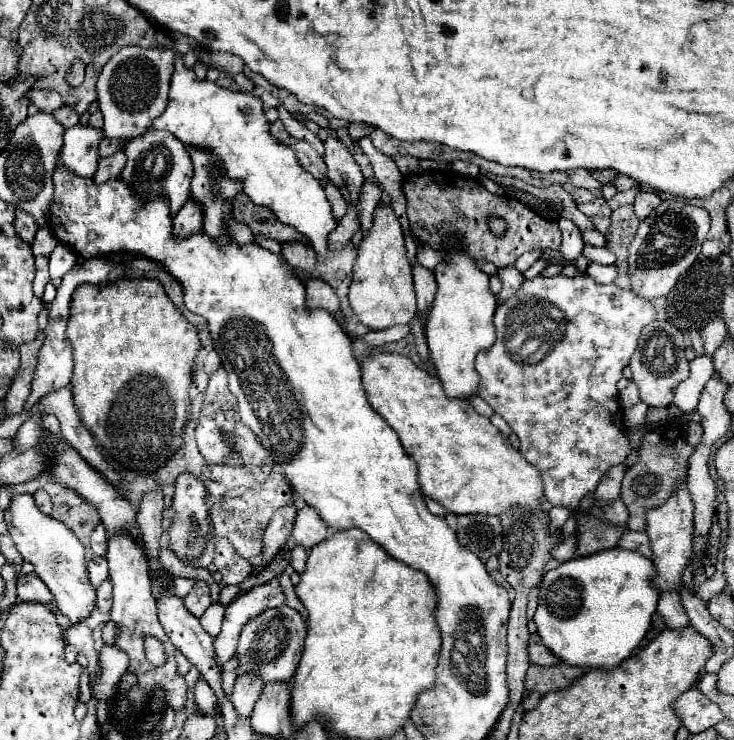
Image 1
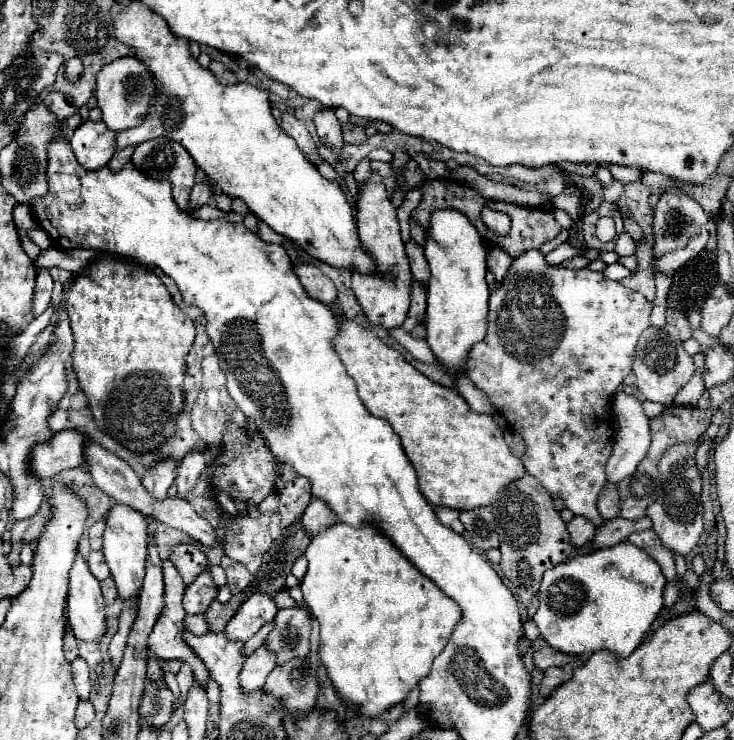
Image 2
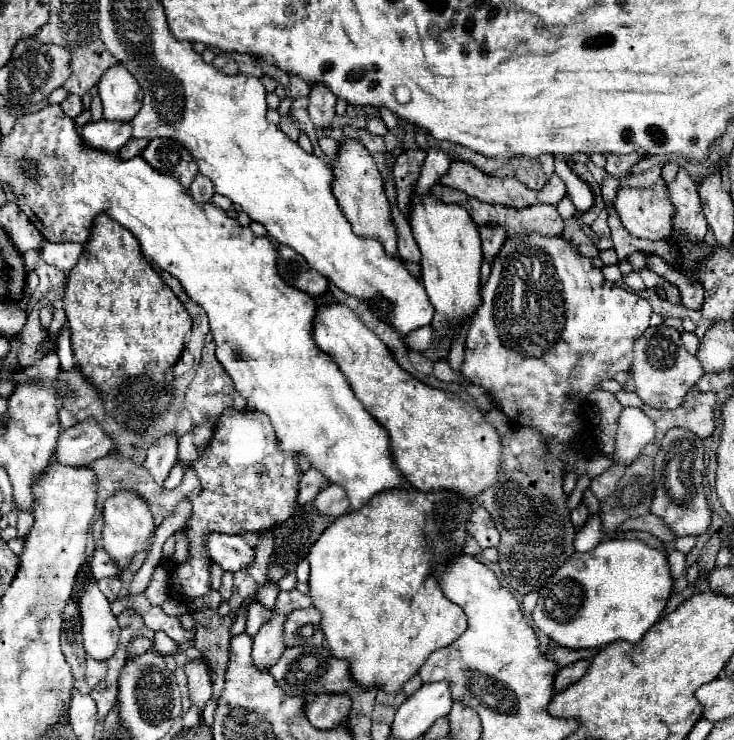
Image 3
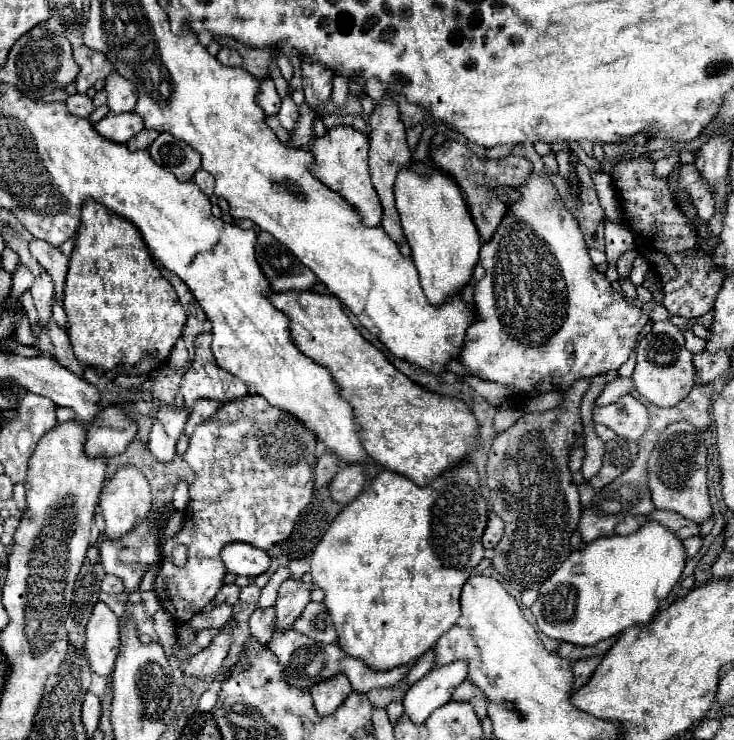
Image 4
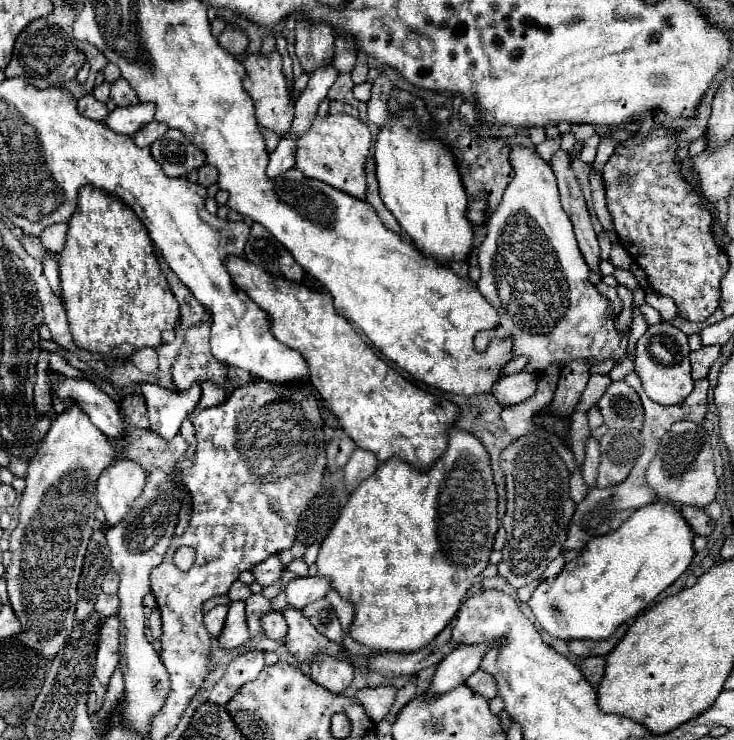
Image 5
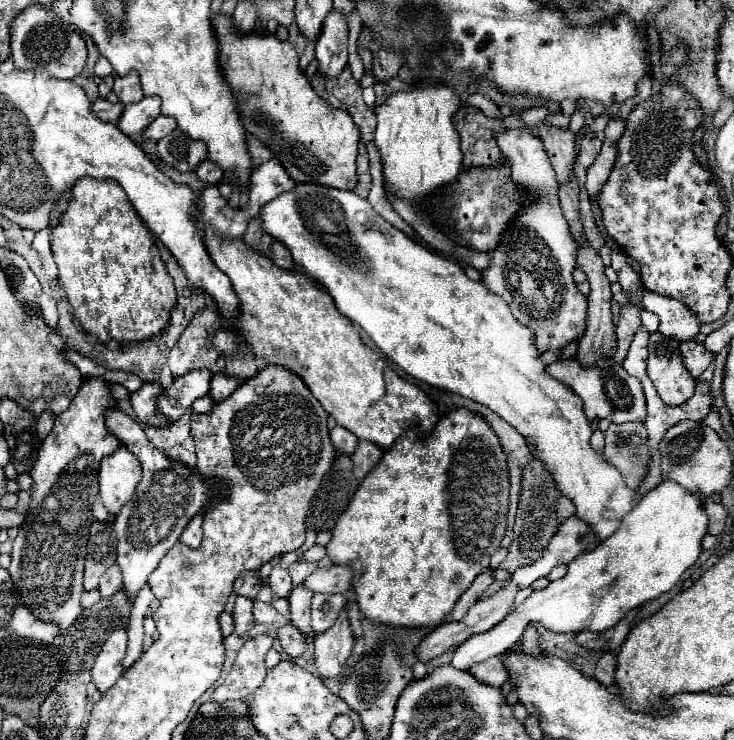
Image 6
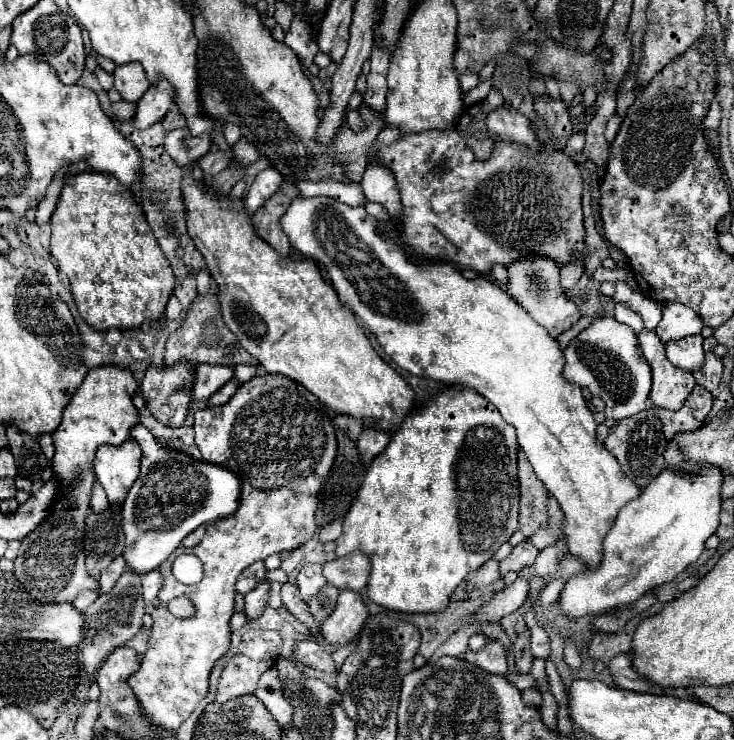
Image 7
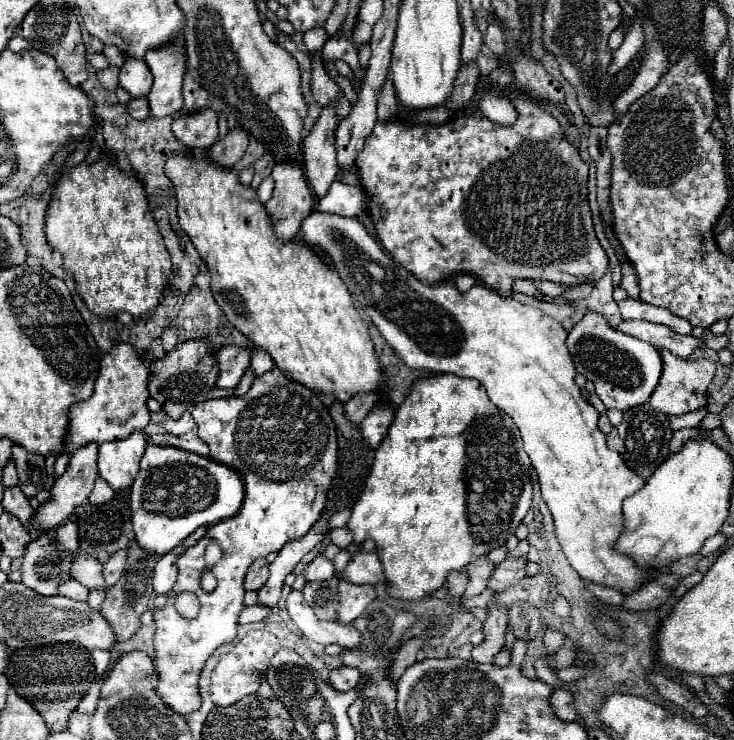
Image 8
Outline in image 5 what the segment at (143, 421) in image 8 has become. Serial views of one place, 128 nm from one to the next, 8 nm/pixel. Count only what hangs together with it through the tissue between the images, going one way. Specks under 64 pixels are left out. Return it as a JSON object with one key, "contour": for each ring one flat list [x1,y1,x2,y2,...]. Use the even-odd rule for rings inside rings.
{"contour":[[72,402,66,412,52,420,36,456,28,464,26,490,18,506,18,528,10,536,12,562,6,568,6,582,10,604,24,626,18,640,34,646,50,660,64,646,76,620,78,578,94,530,96,480,114,460,116,448]]}

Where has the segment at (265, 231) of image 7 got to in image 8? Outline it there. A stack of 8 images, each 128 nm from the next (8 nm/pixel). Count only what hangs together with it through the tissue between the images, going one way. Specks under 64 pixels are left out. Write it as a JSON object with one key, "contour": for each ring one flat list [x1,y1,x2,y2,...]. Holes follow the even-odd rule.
{"contour":[[276,162,272,178,276,186,272,200,266,202,266,210,270,212,278,238,292,240,298,234,302,220,314,212,316,202,308,188,304,170,298,164]]}

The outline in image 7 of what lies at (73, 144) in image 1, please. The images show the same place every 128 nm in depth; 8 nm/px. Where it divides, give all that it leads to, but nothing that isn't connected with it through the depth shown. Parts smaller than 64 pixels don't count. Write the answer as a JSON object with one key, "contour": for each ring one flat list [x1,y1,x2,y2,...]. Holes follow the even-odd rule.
{"contour":[[160,80,158,84,150,86,148,92,140,98,138,108,136,108,136,116,134,116,134,126,138,128,148,128,156,122,160,122,170,106,174,104,174,86,168,80]]}

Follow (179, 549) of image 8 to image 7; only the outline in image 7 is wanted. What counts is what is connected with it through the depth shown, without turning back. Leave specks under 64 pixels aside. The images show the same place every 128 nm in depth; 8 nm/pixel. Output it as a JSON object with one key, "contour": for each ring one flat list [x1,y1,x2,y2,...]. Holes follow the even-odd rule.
{"contour":[[158,568,146,572,142,576,142,590,144,590,142,596,144,596,144,602,152,602,158,596,162,584,164,584,164,578,162,578,162,574,160,574]]}

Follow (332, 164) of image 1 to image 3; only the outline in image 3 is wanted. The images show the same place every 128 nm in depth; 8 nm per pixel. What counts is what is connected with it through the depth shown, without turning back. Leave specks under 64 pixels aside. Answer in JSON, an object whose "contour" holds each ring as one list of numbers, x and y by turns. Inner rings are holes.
{"contour":[[316,84,316,86,310,86,310,94,308,94,308,114,312,118,312,122,326,130,330,128,330,122,334,118,334,104,336,104,336,96,328,90,328,86,322,86,322,84]]}

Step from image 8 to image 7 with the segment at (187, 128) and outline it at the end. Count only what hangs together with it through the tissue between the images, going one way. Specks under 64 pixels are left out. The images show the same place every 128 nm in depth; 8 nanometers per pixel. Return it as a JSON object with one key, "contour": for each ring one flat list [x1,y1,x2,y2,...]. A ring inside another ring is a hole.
{"contour":[[188,128,170,130,166,134,166,152,180,164,188,166,208,154,212,148,212,134,204,132,202,136,192,136]]}

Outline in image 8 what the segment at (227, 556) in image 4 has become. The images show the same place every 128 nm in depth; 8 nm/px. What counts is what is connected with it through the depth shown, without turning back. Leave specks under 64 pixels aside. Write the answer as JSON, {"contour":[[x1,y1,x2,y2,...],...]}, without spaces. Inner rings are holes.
{"contour":[[298,590,290,592,290,596,286,600,286,608,288,608,290,618,294,620,294,624,306,638,310,638,318,644,324,644,324,646,338,644,346,650,358,650,358,646,362,646,360,632,352,624,318,620,314,610,310,610,310,606,304,602,304,598]]}

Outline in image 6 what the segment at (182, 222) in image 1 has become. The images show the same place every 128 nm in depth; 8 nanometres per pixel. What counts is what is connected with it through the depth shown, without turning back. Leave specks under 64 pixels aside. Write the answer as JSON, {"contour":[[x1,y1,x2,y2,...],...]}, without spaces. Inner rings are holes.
{"contour":[[204,160,204,162,198,166,196,174,198,174,198,178,202,178,202,182,206,182,206,184,218,184,218,182,222,180,224,170,222,170,216,162]]}

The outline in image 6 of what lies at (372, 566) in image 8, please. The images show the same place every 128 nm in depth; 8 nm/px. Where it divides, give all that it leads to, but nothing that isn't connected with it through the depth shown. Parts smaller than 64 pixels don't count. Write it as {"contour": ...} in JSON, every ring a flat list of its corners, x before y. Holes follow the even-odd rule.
{"contour":[[328,566,328,568,318,568,314,574,310,574,304,584,312,592,322,592,322,594,344,594,352,588,352,568,350,566]]}

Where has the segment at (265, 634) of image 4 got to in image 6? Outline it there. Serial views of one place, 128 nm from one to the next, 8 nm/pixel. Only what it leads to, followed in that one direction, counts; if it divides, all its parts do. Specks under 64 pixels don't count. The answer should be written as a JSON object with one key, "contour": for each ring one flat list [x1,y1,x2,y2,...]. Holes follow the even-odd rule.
{"contour":[[288,624,288,626,284,626,284,628,278,630,278,642,280,642,282,650,284,650,290,658,300,658,300,656,306,652,306,648,308,648,306,638,304,638,304,636,300,634,300,630,294,628,292,624]]}

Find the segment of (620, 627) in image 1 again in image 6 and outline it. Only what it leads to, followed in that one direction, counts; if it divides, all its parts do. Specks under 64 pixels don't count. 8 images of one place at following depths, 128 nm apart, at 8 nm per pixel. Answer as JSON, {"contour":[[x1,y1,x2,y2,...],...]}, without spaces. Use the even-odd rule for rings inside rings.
{"contour":[[660,482,622,518,618,530,610,538,598,548,582,554,582,558,576,558,568,566,564,578,550,582,546,590,532,592,488,632,462,642,452,664,460,670,468,670,476,662,504,654,510,646,518,644,528,622,540,622,552,632,604,632,624,618,628,610,668,592,702,552,700,542,708,532,708,516,702,502,704,498,700,494,678,486,678,482],[600,590,606,592,598,598]]}

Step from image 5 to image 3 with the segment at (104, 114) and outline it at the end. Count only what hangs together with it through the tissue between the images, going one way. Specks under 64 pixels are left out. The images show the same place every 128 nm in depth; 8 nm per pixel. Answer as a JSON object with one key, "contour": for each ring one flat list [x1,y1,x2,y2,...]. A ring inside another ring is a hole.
{"contour":[[68,94,68,98,62,102,62,110,64,110,66,116,76,118,76,116,84,110,84,106,82,106,82,98,80,98,80,96,72,96,72,94]]}

